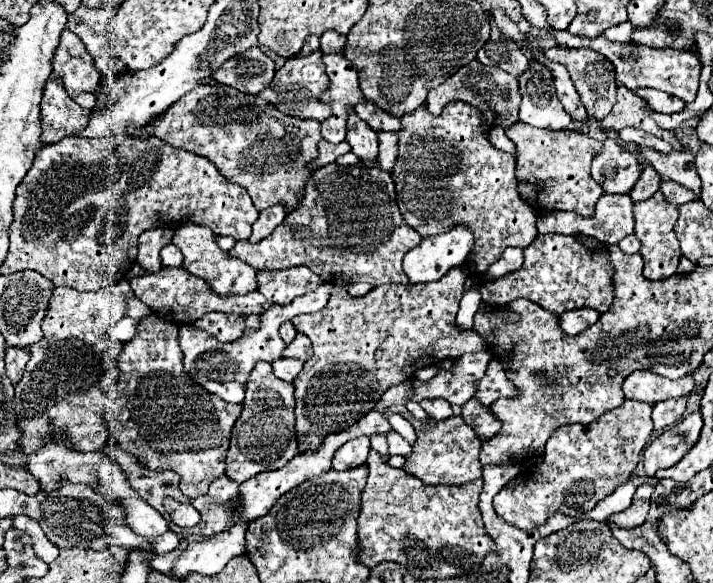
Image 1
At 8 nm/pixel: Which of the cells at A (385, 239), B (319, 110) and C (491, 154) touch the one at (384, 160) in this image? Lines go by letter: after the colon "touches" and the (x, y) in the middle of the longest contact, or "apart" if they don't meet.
A: touches (383, 169)
B: apart
C: touches (398, 152)

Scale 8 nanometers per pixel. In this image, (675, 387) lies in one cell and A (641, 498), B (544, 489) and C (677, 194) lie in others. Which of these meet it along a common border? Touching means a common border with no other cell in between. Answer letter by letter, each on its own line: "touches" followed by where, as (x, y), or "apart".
A: apart
B: touches (639, 401)
C: apart

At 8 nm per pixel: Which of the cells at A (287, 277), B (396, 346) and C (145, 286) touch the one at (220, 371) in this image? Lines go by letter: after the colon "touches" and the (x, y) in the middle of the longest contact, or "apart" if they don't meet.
A: touches (298, 297)
B: touches (315, 311)
C: touches (265, 310)

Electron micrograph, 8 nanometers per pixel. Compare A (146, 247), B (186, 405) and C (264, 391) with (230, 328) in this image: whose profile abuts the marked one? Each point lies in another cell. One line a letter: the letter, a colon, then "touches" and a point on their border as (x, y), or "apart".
A: apart
B: apart
C: apart

